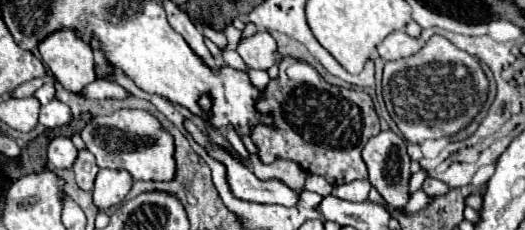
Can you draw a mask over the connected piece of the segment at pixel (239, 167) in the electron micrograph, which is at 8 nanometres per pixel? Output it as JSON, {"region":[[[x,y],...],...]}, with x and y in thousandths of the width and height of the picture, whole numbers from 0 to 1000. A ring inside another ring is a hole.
{"region":[[[362,500],[354,517],[354,561],[366,578],[366,596],[389,630],[396,648],[396,665],[423,700],[430,717],[430,743],[434,743],[434,796],[438,796],[438,822],[442,839],[453,857],[453,865],[465,865],[465,874],[484,874],[484,883],[533,883],[533,891],[545,891],[545,900],[560,900],[568,883],[568,857],[571,839],[552,822],[549,804],[541,804],[537,787],[530,778],[510,778],[510,787],[499,787],[491,778],[476,726],[469,726],[465,709],[457,709],[450,683],[442,683],[434,657],[427,648],[415,648],[408,639],[389,561],[381,543],[370,535],[370,509]]]}

